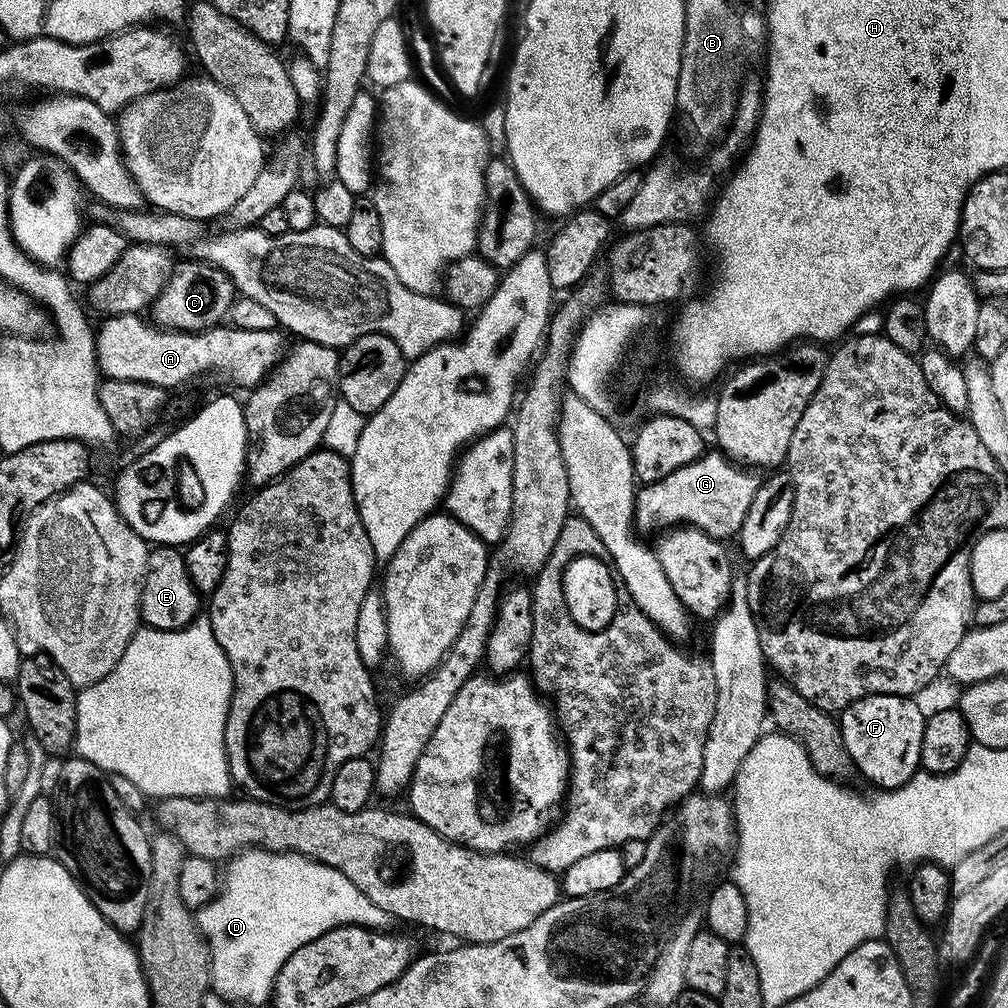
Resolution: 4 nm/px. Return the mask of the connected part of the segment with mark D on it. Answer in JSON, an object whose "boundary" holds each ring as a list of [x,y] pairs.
{"boundary":[[[245,848],[231,857],[226,867],[222,890],[195,917],[208,944],[211,991],[228,1002],[265,1003],[286,958],[332,928],[358,924],[387,931],[394,924],[392,915],[374,906],[346,874],[309,856]]]}

